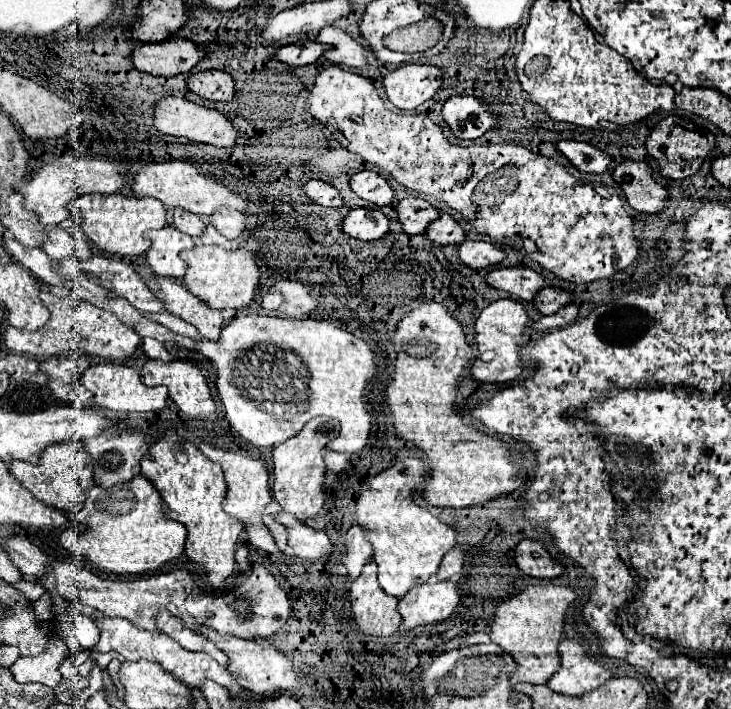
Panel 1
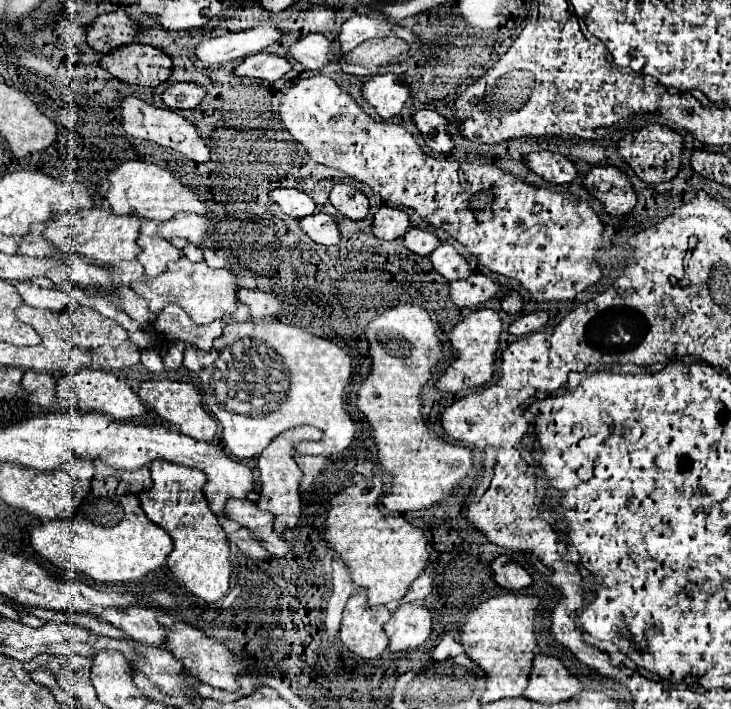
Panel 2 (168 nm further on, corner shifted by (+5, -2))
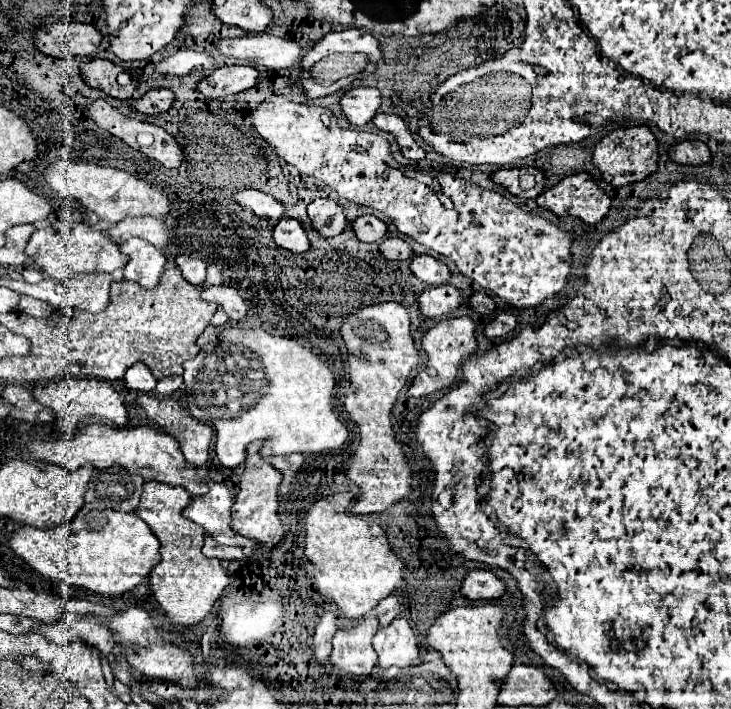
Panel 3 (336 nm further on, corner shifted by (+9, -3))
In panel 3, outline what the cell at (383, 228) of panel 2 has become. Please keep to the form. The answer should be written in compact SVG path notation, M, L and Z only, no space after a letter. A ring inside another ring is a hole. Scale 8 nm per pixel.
M372 214L358 216L352 222L352 228L354 228L358 240L362 240L362 242L378 242L378 240L384 240L386 234L388 234L386 222L376 218L376 216L372 216Z

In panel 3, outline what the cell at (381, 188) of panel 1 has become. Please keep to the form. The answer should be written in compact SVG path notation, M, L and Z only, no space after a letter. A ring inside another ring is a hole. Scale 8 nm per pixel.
M328 196L326 198L316 198L314 202L310 202L308 216L312 218L312 222L314 222L314 226L316 226L316 230L320 232L322 238L338 236L348 226L342 204L328 198Z

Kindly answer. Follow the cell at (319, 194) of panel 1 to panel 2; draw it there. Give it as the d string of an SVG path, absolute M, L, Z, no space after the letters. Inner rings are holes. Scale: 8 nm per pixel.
M274 189L268 193L270 199L274 203L280 205L280 209L294 217L294 219L302 219L302 217L308 217L312 213L316 213L316 205L314 201L310 199L310 195L306 195L304 191L296 191L296 189Z

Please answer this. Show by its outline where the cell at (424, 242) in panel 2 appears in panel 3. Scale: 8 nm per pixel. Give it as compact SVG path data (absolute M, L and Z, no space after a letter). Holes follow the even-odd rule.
M386 238L380 246L380 252L388 260L410 260L414 256L412 246L402 238Z

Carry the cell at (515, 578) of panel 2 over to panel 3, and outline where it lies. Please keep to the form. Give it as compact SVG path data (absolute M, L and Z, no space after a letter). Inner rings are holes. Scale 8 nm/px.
M472 570L464 578L462 592L470 596L470 600L492 600L506 592L506 584L492 570Z

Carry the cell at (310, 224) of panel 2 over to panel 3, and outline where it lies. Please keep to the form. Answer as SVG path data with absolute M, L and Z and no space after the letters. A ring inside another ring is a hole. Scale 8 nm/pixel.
M282 218L274 228L274 242L292 252L306 252L310 248L310 240L306 236L304 226L296 218Z

